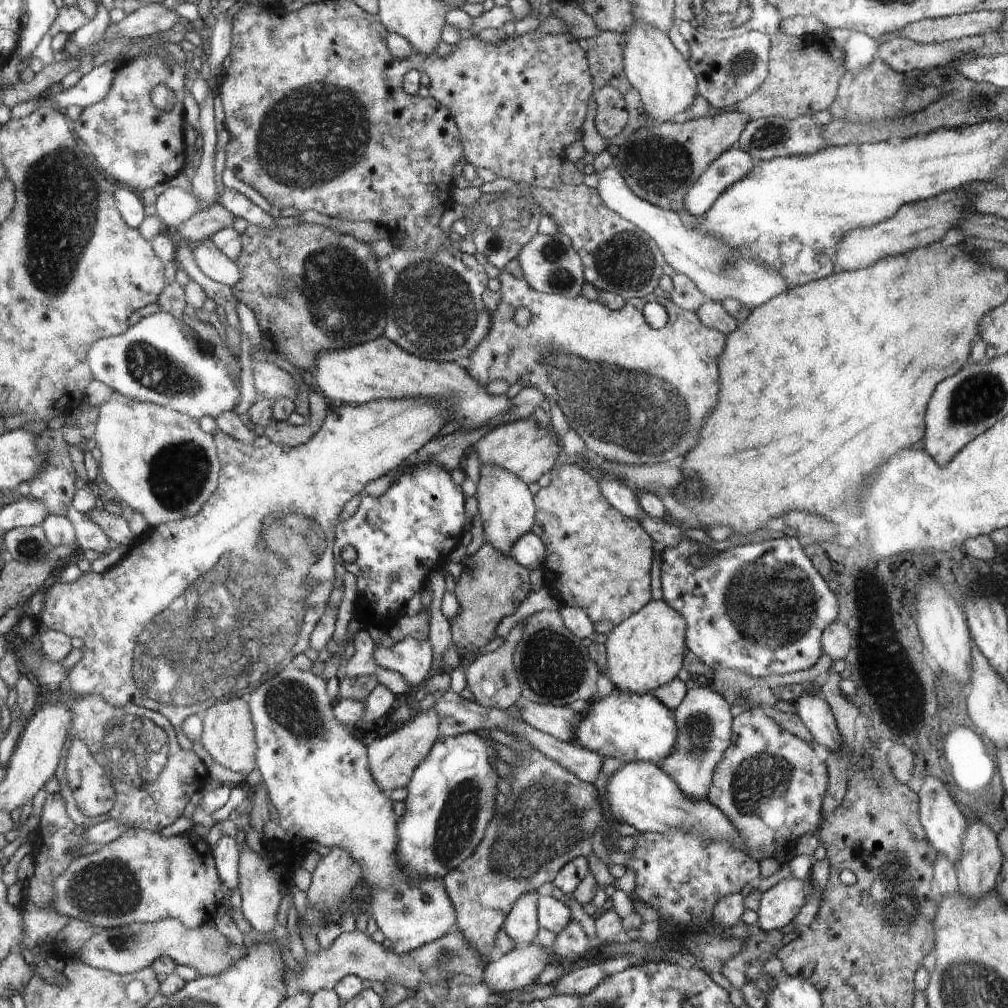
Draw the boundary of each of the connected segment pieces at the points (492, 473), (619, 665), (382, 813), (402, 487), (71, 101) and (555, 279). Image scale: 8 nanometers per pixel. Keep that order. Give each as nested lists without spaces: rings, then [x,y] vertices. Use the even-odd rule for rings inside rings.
[[[482,466],[480,482],[477,484],[478,510],[482,515],[484,526],[484,541],[494,550],[512,556],[512,546],[522,538],[520,534],[526,532],[534,524],[534,500],[523,480],[498,466]]]
[[[663,599],[652,600],[639,613],[616,625],[607,635],[605,643],[607,658],[602,674],[620,692],[628,694],[654,692],[675,681],[686,654],[686,637],[687,626],[684,624],[682,614],[672,610]]]
[[[288,666],[276,677],[264,682],[260,689],[246,698],[246,702],[256,728],[258,770],[270,802],[278,809],[278,824],[286,832],[284,844],[292,842],[292,846],[302,848],[306,838],[306,844],[318,842],[326,848],[342,848],[352,854],[352,858],[360,864],[362,881],[370,886],[370,917],[391,942],[392,952],[410,954],[426,942],[430,943],[430,940],[438,941],[456,924],[455,906],[452,906],[441,878],[410,876],[408,870],[398,864],[398,820],[394,814],[394,804],[382,794],[382,788],[372,776],[366,746],[354,738],[354,734],[350,736],[348,728],[336,720],[336,714],[332,714],[332,700],[326,694],[326,682],[311,671],[303,672]]]
[[[426,460],[422,464],[408,468],[381,496],[376,497],[365,493],[354,515],[340,521],[335,528],[335,557],[340,556],[344,546],[352,546],[356,550],[354,562],[345,562],[339,558],[340,564],[346,571],[356,576],[358,600],[355,604],[362,610],[366,610],[366,614],[372,614],[372,616],[376,614],[380,622],[392,620],[400,612],[400,608],[414,594],[422,590],[426,574],[432,572],[436,566],[444,567],[448,554],[454,552],[458,544],[461,544],[464,526],[468,526],[470,522],[472,520],[468,520],[464,510],[464,494],[460,486],[452,482],[450,472],[446,468],[442,468],[440,464],[432,460]]]
[[[114,62],[94,67],[91,72],[80,78],[80,81],[68,90],[50,96],[49,100],[56,104],[58,110],[68,110],[70,106],[86,108],[106,98],[112,88],[118,65]]]
[[[558,230],[553,236],[546,236],[539,232],[518,252],[518,262],[524,278],[539,293],[564,295],[576,298],[582,294],[582,286],[586,280],[583,260],[574,248],[571,239]]]

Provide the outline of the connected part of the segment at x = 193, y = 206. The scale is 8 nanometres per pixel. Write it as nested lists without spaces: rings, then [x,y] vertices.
[[[164,186],[157,195],[156,204],[150,211],[160,217],[165,228],[176,229],[182,222],[191,218],[192,214],[200,212],[200,204],[194,196],[194,190]]]

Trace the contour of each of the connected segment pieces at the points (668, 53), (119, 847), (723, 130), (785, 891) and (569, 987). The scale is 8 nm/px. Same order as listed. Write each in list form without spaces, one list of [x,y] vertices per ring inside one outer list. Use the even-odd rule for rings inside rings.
[[[634,24],[626,36],[626,48],[624,48],[624,73],[627,75],[628,81],[634,87],[636,92],[640,92],[640,98],[643,99],[644,110],[649,118],[654,119],[656,123],[660,120],[674,120],[668,118],[674,114],[680,114],[686,106],[688,108],[693,104],[696,94],[696,80],[694,74],[688,68],[688,62],[684,60],[684,56],[672,46],[670,38],[648,26],[648,24]]]
[[[130,828],[128,831],[122,832],[116,840],[108,842],[104,846],[92,854],[86,854],[86,856],[80,856],[72,860],[68,864],[68,869],[64,870],[63,874],[60,874],[56,881],[52,882],[52,890],[56,894],[56,898],[51,900],[54,910],[60,914],[60,916],[68,916],[70,920],[84,920],[96,926],[96,928],[110,929],[120,928],[120,926],[130,926],[130,924],[154,924],[155,922],[162,922],[168,920],[168,918],[176,918],[182,926],[186,926],[188,930],[196,928],[196,926],[202,926],[206,924],[214,914],[216,914],[216,890],[220,886],[220,880],[216,876],[216,868],[214,868],[214,860],[212,860],[213,850],[211,846],[205,842],[199,835],[193,836],[190,831],[186,834],[178,836],[162,836],[159,832],[148,832],[148,830],[142,830],[142,828]]]
[[[736,110],[704,116],[676,124],[663,122],[652,130],[638,130],[628,136],[619,148],[622,154],[616,164],[626,186],[638,198],[666,211],[677,213],[684,210],[684,198],[699,178],[732,147],[735,147],[750,121],[748,116]]]
[[[791,877],[780,880],[770,890],[763,892],[757,911],[760,928],[771,932],[792,922],[802,904],[806,903],[806,886],[806,881]]]
[[[588,964],[586,966],[580,966],[580,968],[574,968],[570,972],[563,972],[558,977],[556,982],[551,985],[555,989],[557,995],[582,995],[592,992],[596,986],[600,985],[600,982],[604,978],[607,978],[606,974],[602,972],[602,966],[598,964]]]

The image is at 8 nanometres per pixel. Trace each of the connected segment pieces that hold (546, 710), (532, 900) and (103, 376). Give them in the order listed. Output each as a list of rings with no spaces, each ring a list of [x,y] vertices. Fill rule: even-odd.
[[[520,701],[520,716],[538,732],[561,742],[572,742],[576,738],[576,724],[582,718],[582,705],[556,707]]]
[[[528,892],[516,902],[508,914],[504,930],[518,946],[533,944],[538,941],[539,928],[538,894]]]
[[[150,311],[127,333],[102,338],[88,350],[88,366],[91,366],[95,380],[110,386],[112,390],[134,400],[142,400],[158,406],[170,406],[191,418],[200,420],[204,416],[216,419],[220,414],[234,411],[240,402],[240,384],[238,378],[230,372],[230,368],[215,356],[211,348],[203,343],[188,338],[184,334],[182,322],[178,322],[172,314]]]

